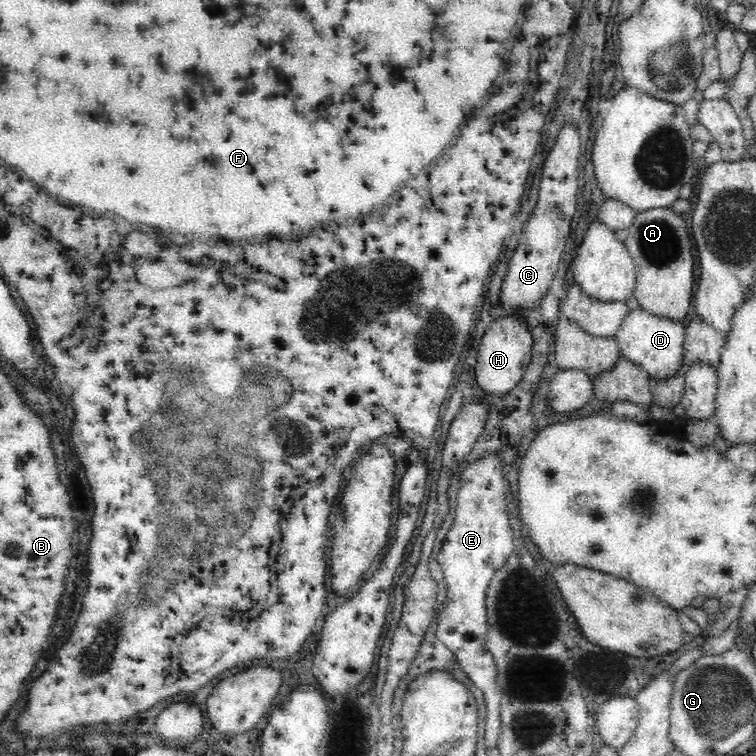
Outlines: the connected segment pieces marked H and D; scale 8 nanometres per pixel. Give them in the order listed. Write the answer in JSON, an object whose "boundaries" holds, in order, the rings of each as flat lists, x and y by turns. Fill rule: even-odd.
{"boundaries":[[[518,313,498,318,490,323,484,339,478,348,476,365,476,385,482,389,483,396,502,397,518,386,524,370,531,360,532,339,526,321]],[[641,307,629,310,619,330,615,333,615,338,620,345,621,356,636,363,656,380,670,378,682,362,685,340,684,324,671,318,656,316]]]}

